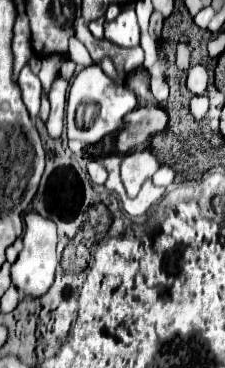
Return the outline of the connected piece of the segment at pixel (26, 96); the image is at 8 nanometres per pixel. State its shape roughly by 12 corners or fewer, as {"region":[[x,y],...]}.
{"region":[[29,62],[19,74],[23,102],[31,118],[39,112],[41,82]]}

